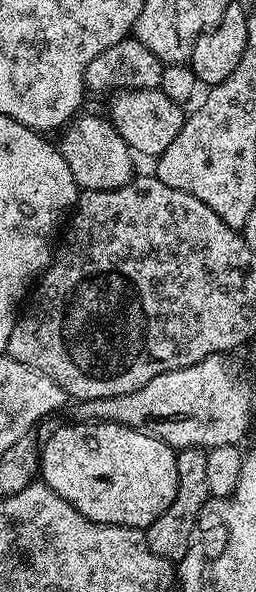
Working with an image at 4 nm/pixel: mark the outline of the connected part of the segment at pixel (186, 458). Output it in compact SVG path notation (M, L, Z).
M192 446L186 450L176 451L175 472L177 473L177 487L175 488L175 500L150 526L144 527L145 539L155 552L155 556L164 558L170 564L180 564L189 551L189 545L193 542L193 536L197 533L197 521L199 512L210 500L207 488L207 456L205 450L199 446Z

